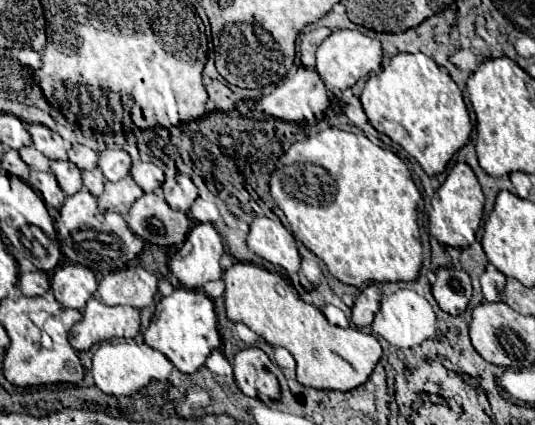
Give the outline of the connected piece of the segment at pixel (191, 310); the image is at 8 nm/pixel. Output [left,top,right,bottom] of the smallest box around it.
[144,289,222,373]

